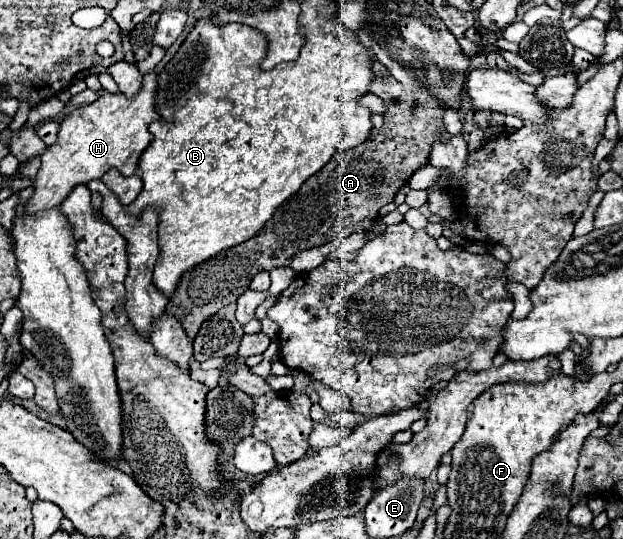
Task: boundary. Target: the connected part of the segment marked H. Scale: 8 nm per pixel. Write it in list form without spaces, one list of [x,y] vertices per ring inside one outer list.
[[[148,73],[144,75],[142,93],[138,93],[138,99],[134,101],[122,97],[122,93],[112,95],[108,91],[100,91],[100,99],[96,103],[74,109],[60,123],[58,141],[50,145],[40,157],[42,165],[34,179],[34,193],[28,199],[26,211],[34,215],[44,209],[60,207],[74,187],[86,185],[92,179],[102,179],[112,167],[116,167],[124,177],[134,175],[140,155],[152,143],[152,133],[148,131],[148,125],[152,121],[158,121],[154,109],[154,89],[156,73]]]

